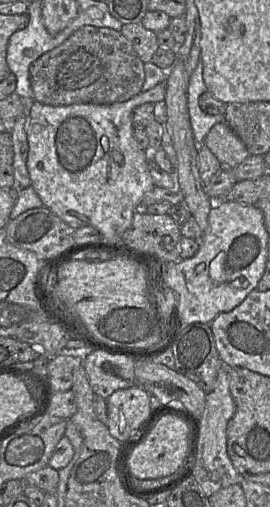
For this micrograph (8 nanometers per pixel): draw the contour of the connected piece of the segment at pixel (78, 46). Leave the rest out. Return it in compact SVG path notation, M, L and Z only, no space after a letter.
M83 26L55 49L30 65L34 101L50 106L111 105L140 92L145 82L144 63L132 43L112 28Z

